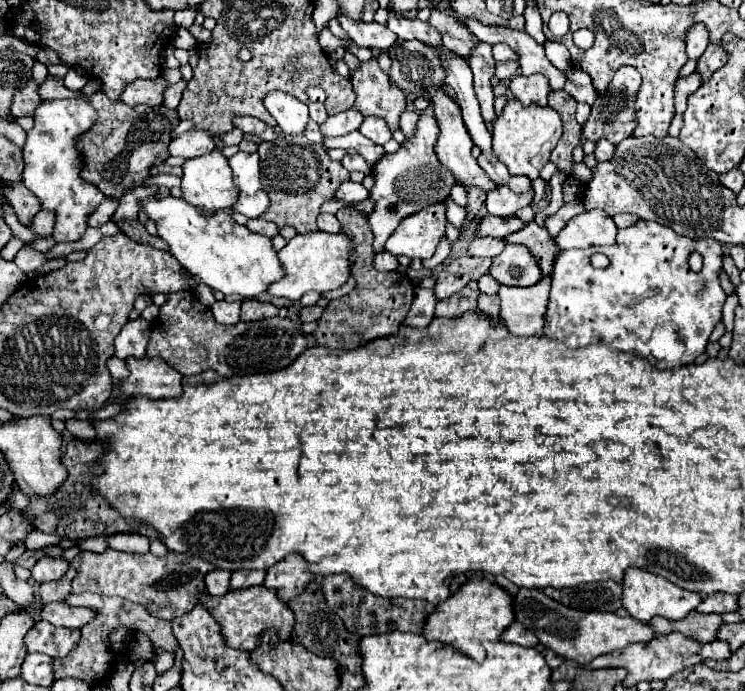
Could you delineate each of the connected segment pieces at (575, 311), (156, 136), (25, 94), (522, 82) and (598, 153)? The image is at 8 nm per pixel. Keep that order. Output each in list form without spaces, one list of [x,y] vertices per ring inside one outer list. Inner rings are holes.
[[[638,220],[634,226],[618,230],[614,246],[564,250],[556,256],[552,272],[544,336],[560,340],[572,348],[598,342],[608,346],[622,344],[622,351],[635,352],[651,363],[665,361],[675,366],[693,363],[706,350],[714,326],[722,320],[722,306],[726,302],[726,294],[718,282],[722,256],[722,246],[714,240],[690,240],[686,236],[678,236],[666,226],[660,226],[658,222],[646,220]],[[596,252],[608,256],[608,268],[596,270],[590,264],[590,256]],[[690,252],[700,252],[704,256],[704,268],[700,272],[692,272],[688,268]]]
[[[96,92],[88,100],[98,110],[98,122],[94,124],[94,128],[90,128],[78,140],[78,148],[80,148],[82,158],[84,158],[82,178],[86,182],[98,186],[104,196],[120,200],[128,190],[138,188],[138,186],[146,186],[144,182],[150,178],[150,168],[152,166],[160,166],[160,164],[164,164],[170,158],[168,144],[172,140],[172,130],[180,124],[180,118],[178,118],[178,112],[176,110],[170,110],[166,106],[150,108],[150,106],[140,104],[136,108],[130,108],[130,106],[126,106],[120,100],[110,100],[104,92]]]
[[[28,80],[20,90],[14,92],[14,100],[10,104],[10,114],[14,118],[20,116],[30,116],[34,114],[34,108],[40,104],[40,96],[38,96],[38,86],[34,80]]]
[[[516,74],[510,80],[510,90],[524,104],[546,106],[546,98],[548,98],[548,92],[550,92],[550,84],[548,84],[546,76],[540,76],[540,74],[532,74],[532,76]]]
[[[598,140],[594,146],[596,146],[594,148],[594,156],[596,156],[598,162],[610,160],[610,156],[614,154],[614,144],[610,144],[608,140]]]

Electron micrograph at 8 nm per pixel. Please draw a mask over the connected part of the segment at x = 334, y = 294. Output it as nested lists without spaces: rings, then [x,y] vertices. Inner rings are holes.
[[[350,276],[346,284],[342,285],[340,288],[337,288],[335,290],[323,293],[322,296],[328,300],[338,299],[352,291],[355,288],[355,286],[356,280],[353,276]]]

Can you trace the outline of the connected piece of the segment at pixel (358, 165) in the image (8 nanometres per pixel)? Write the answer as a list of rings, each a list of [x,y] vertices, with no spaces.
[[[346,154],[346,156],[340,160],[340,164],[346,166],[350,172],[354,172],[354,170],[360,170],[360,172],[364,172],[364,174],[370,174],[370,172],[372,172],[372,166],[370,166],[360,154]]]

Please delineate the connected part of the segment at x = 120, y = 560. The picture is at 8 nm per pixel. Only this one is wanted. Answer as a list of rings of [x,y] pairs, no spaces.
[[[106,548],[102,554],[82,552],[70,562],[78,568],[76,578],[72,580],[72,592],[98,592],[108,596],[122,596],[126,600],[142,604],[152,616],[172,620],[184,616],[198,604],[198,594],[204,592],[204,576],[214,570],[214,566],[192,554],[168,552],[166,556],[132,554]]]

